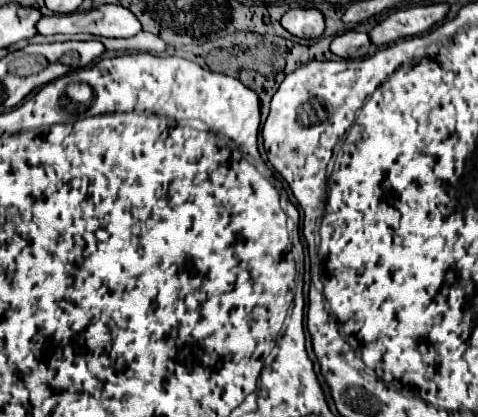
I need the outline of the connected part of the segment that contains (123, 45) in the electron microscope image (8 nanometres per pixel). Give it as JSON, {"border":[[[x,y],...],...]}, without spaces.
{"border":[[[140,31],[138,35],[130,39],[104,39],[100,37],[100,43],[106,47],[106,51],[144,51],[144,53],[162,53],[166,47],[158,41],[158,37]]]}

